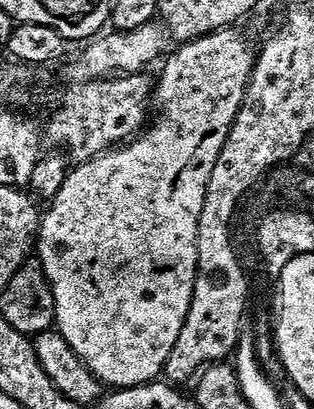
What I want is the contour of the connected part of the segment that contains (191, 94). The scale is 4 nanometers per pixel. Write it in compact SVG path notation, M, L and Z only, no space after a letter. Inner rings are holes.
M230 26L228 28L221 28L218 32L208 32L205 36L200 36L194 40L187 40L176 45L177 49L170 54L169 57L164 57L165 65L161 68L161 73L158 74L157 80L155 76L155 83L151 88L151 104L155 109L157 108L158 116L157 121L150 123L148 127L144 129L136 138L130 139L128 142L122 143L120 146L114 146L109 149L108 152L101 152L97 156L93 156L89 160L82 160L76 166L70 167L65 174L65 181L59 186L57 193L51 197L48 201L49 209L42 211L39 216L39 223L37 226L37 234L35 237L35 256L39 261L43 271L45 271L45 277L49 283L49 289L53 295L53 319L55 321L56 331L61 333L61 337L64 338L67 343L71 346L71 350L75 350L77 357L88 366L97 379L101 381L102 385L112 386L113 388L130 388L136 384L148 384L151 380L156 380L162 375L165 359L171 354L171 350L175 346L175 338L179 338L179 330L183 326L183 322L187 318L187 310L191 306L191 294L193 293L193 283L197 277L197 227L199 226L199 214L203 210L203 198L205 197L205 187L209 181L209 175L213 169L213 163L217 160L219 150L223 146L223 142L227 138L229 128L233 125L233 119L235 114L239 110L241 100L245 96L245 87L249 84L249 75L253 72L253 61L255 59L254 49L249 49L249 44L244 40L243 37L237 33L236 27Z

